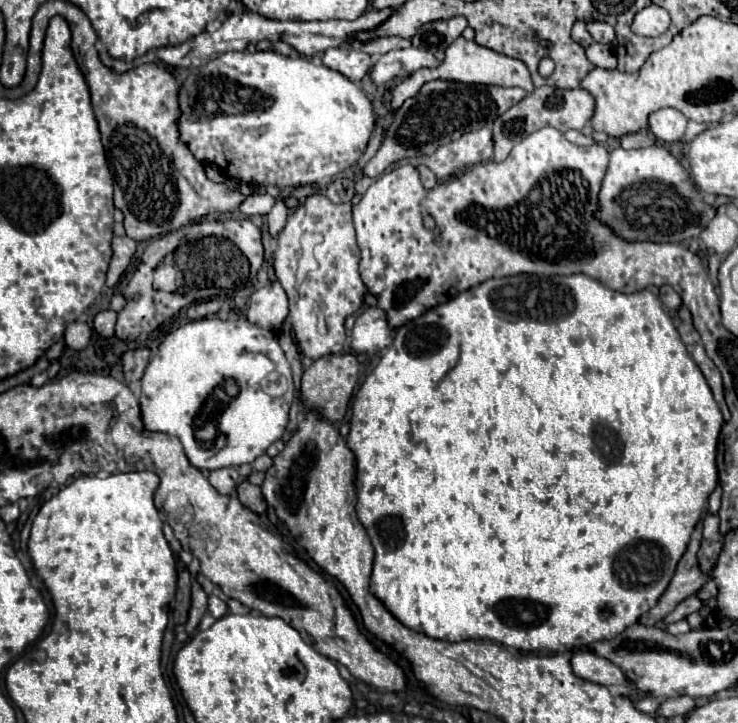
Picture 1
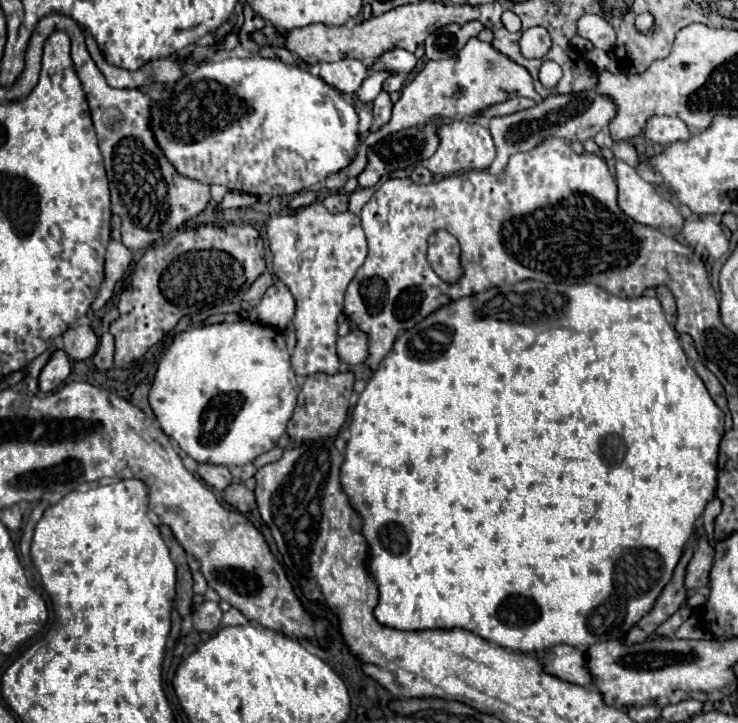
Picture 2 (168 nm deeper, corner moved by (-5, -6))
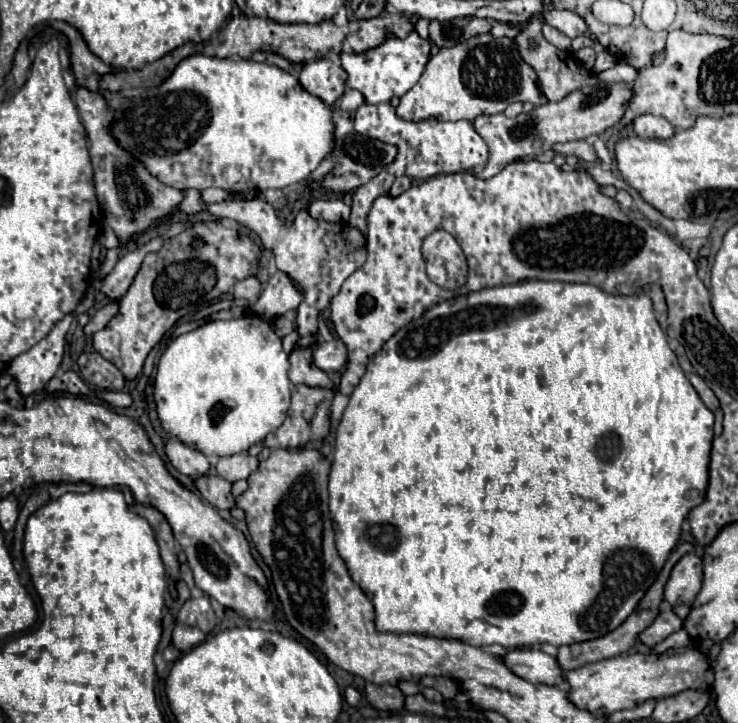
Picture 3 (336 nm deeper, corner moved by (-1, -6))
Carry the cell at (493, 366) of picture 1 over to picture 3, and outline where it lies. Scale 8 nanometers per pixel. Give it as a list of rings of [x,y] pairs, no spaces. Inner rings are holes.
[[[524,280],[510,286],[496,286],[496,288],[482,288],[478,292],[470,292],[466,296],[456,296],[452,300],[444,300],[440,304],[434,304],[430,310],[426,310],[418,320],[406,324],[400,328],[384,346],[380,352],[376,352],[366,366],[366,374],[362,376],[360,384],[350,394],[348,408],[344,410],[344,416],[336,428],[336,442],[334,442],[334,454],[332,454],[332,468],[330,468],[330,518],[332,526],[338,532],[336,534],[336,548],[340,558],[346,562],[348,572],[360,572],[360,578],[356,584],[362,588],[362,592],[370,598],[376,610],[376,628],[380,632],[392,632],[392,634],[422,634],[422,636],[434,636],[434,638],[454,638],[462,640],[470,646],[488,646],[488,644],[500,644],[504,648],[520,648],[520,646],[532,646],[548,642],[552,646],[564,646],[574,642],[592,640],[598,636],[604,636],[618,628],[636,608],[638,600],[646,594],[650,584],[656,580],[658,572],[662,570],[670,550],[676,546],[680,536],[680,526],[688,512],[702,504],[706,496],[708,486],[708,464],[710,464],[710,446],[712,446],[712,426],[714,426],[714,414],[702,404],[698,392],[694,392],[694,386],[686,380],[676,354],[670,350],[666,342],[666,334],[662,332],[660,324],[654,318],[652,300],[646,294],[632,294],[632,296],[620,296],[620,294],[608,294],[592,284],[564,284],[564,282],[544,282],[544,280]]]

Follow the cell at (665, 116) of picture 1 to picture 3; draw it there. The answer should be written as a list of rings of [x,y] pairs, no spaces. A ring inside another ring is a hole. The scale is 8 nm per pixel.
[[[654,114],[638,116],[632,128],[640,138],[670,138],[674,134],[672,124],[666,118],[654,116]]]

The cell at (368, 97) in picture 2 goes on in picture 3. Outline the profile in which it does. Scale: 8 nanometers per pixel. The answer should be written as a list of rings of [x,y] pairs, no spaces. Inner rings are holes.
[[[346,88],[346,92],[344,92],[342,98],[338,100],[338,106],[340,106],[342,110],[356,110],[356,108],[362,106],[362,104],[364,104],[362,94],[356,92],[356,90],[352,90],[352,88]]]

